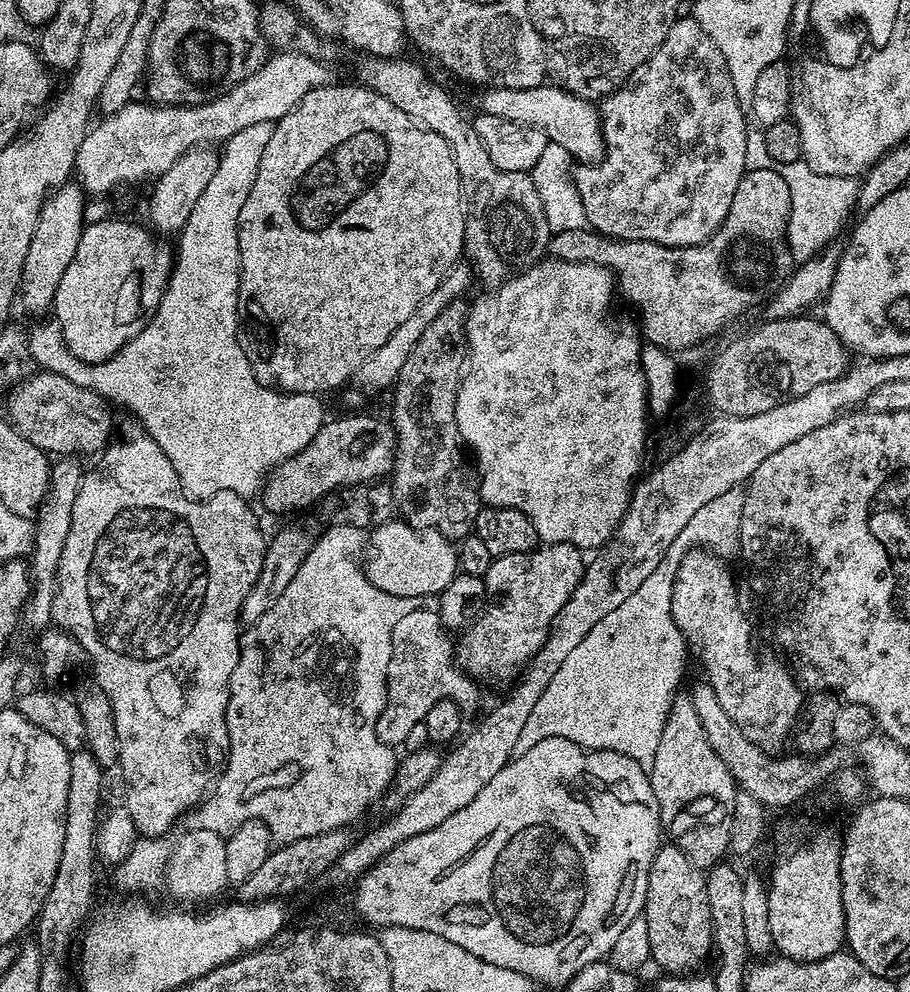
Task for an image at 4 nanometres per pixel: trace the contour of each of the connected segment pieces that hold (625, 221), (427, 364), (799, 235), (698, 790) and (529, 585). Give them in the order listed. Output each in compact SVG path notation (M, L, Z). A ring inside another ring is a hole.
M678 18L670 26L670 34L666 34L666 38L662 42L662 46L658 46L658 50L654 50L654 54L650 54L650 58L646 62L642 62L642 66L638 66L638 70L634 70L634 74L630 74L630 78L624 83L617 92L612 92L604 97L599 105L600 110L600 127L604 133L604 154L596 161L595 164L580 164L574 172L574 183L576 186L576 197L580 200L580 211L583 219L586 221L587 227L593 232L599 232L605 238L611 238L616 242L625 240L645 240L646 242L654 242L661 244L667 248L693 248L699 244L705 244L708 239L715 234L720 228L720 224L726 218L726 214L730 210L730 202L734 202L734 190L738 190L738 182L744 177L746 169L749 167L746 162L746 142L748 141L748 133L750 125L744 120L720 120L720 103L723 100L736 100L736 91L734 90L734 82L730 82L730 74L726 62L722 58L722 54L718 50L718 46L714 46L714 42L710 42L710 34L706 34L706 30L702 30L702 26L698 26L698 22L691 18Z
M463 299L453 300L426 330L422 330L422 338L414 342L414 350L406 358L402 370L398 374L396 383L391 389L392 416L390 423L396 431L396 461L392 463L390 485L396 511L408 521L411 528L419 528L436 532L447 540L460 542L464 537L473 535L476 519L482 507L482 501L477 489L472 488L460 477L456 469L456 456L448 449L448 440L459 437L458 422L456 421L456 386L458 377L466 362L466 348L464 338L464 318L466 304Z
M772 159L763 163L755 162L753 168L774 169L785 179L790 191L791 213L788 215L787 242L795 263L801 264L831 245L838 232L843 228L851 212L857 209L857 200L861 179L855 176L828 176L820 175L810 170L803 159L790 163L774 162Z
M677 694L672 698L662 739L658 741L658 750L654 754L650 779L658 804L664 804L664 796L666 800L676 800L676 794L706 794L708 798L716 798L718 808L722 808L729 817L735 813L738 785L730 770L726 770L726 762L722 762L722 758L714 754L710 742L706 742L706 734L702 730L702 722L698 722L698 710L694 710L691 695Z
M549 544L537 547L535 552L506 554L505 556L495 557L483 576L487 599L489 601L496 600L496 605L492 608L492 618L486 620L484 620L485 618L477 619L463 633L465 636L461 640L457 639L455 641L454 660L456 664L476 678L488 675L514 675L513 677L515 677L521 669L531 663L541 646L548 641L552 623L562 610L562 606L566 606L570 594L574 594L574 590L578 586L586 567L585 557L580 556L583 556L581 549L572 544Z

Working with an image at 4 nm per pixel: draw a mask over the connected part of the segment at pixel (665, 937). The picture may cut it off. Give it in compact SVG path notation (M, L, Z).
M665 843L654 854L650 878L646 886L644 911L648 926L651 959L668 974L688 974L713 951L710 905L707 902L705 873L694 866L682 847Z

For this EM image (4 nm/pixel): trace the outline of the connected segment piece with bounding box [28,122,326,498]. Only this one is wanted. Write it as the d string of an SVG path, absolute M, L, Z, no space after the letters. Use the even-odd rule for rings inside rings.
M254 122L254 126L246 126L246 130L238 130L238 134L223 141L224 150L219 153L217 170L207 183L206 190L202 191L189 220L178 233L180 245L174 248L172 274L168 278L168 288L162 294L162 302L156 307L156 313L148 325L129 344L122 346L122 350L101 364L84 364L70 354L59 324L40 324L28 332L30 354L37 369L68 378L102 397L108 394L126 394L130 398L152 396L150 435L154 442L160 441L160 416L196 416L196 412L204 412L204 416L224 416L224 412L228 412L228 400L236 400L236 494L245 498L252 497L254 493L257 495L264 479L285 460L301 452L326 423L319 395L281 392L260 384L242 346L236 340L240 289L238 214L242 210L242 202L246 202L246 194L250 194L250 186L254 186L256 181L262 150L266 150L266 142L270 142L270 134L274 134L275 129L273 122ZM216 380L228 380L228 388L224 388L224 384L216 384Z

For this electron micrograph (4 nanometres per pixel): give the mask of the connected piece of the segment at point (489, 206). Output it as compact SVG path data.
M368 58L365 59L364 76L367 87L374 89L382 98L394 102L398 110L411 116L417 124L424 125L434 134L438 134L450 146L450 154L454 154L454 166L458 166L460 179L460 195L466 205L464 217L464 250L470 261L475 275L485 280L485 285L499 286L505 280L521 273L533 264L545 259L548 252L550 231L548 232L548 219L550 213L545 208L538 190L534 186L531 175L527 172L507 172L499 169L490 160L486 146L482 144L471 119L460 113L460 108L448 97L448 92L436 80L428 77L426 69L418 64L411 64L408 60L398 58Z

